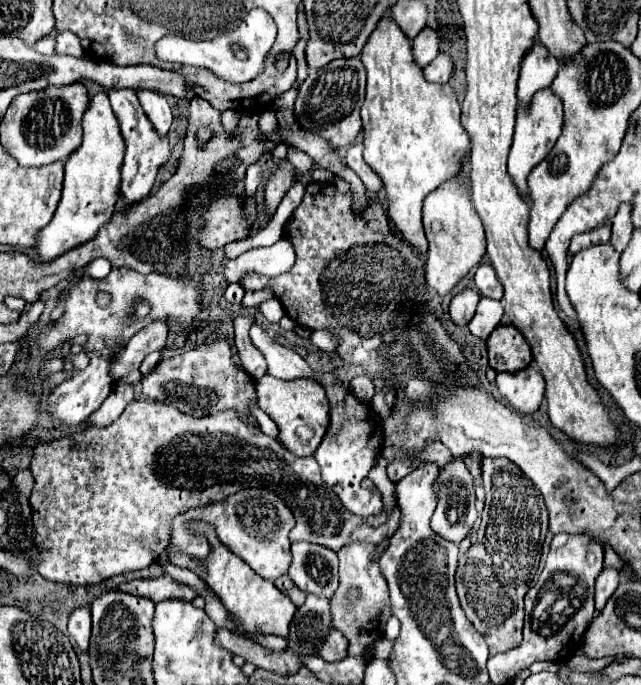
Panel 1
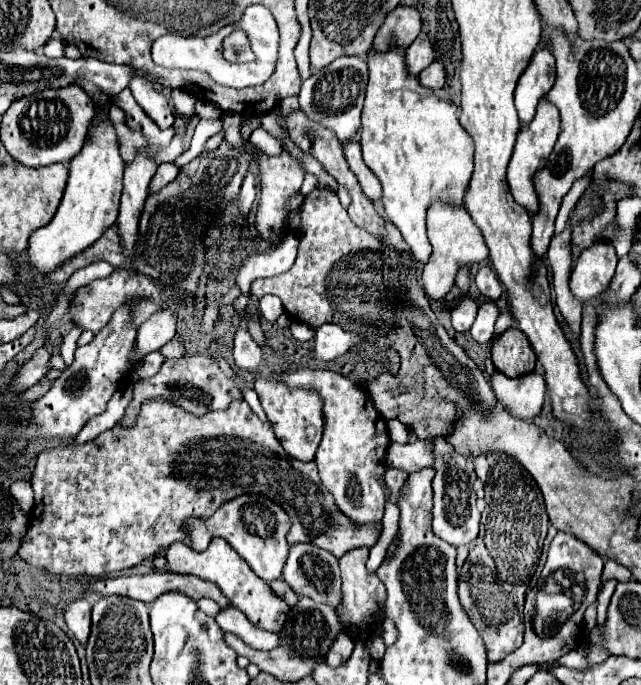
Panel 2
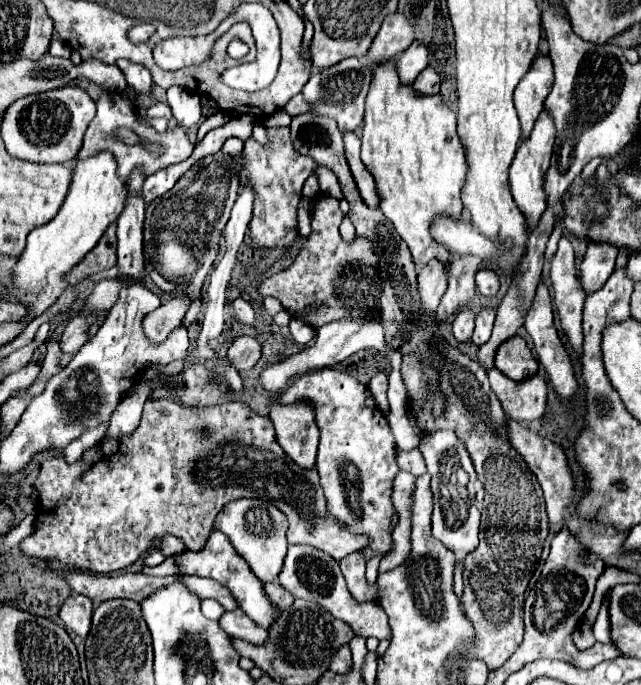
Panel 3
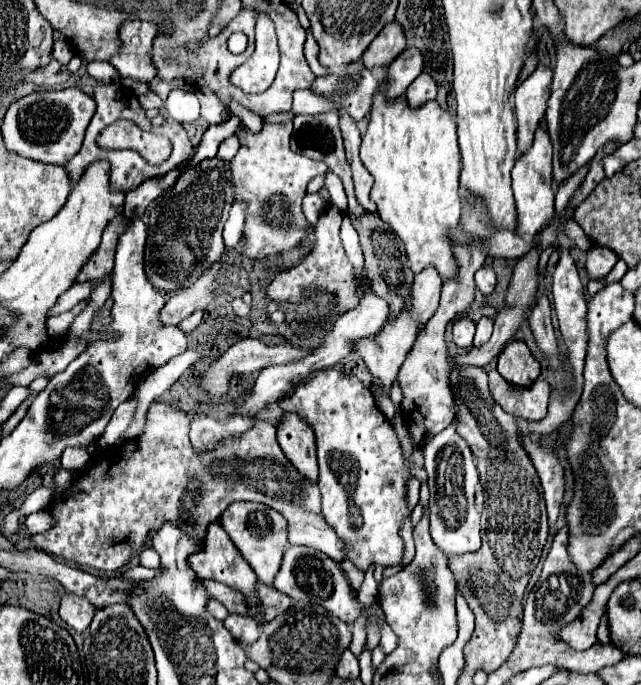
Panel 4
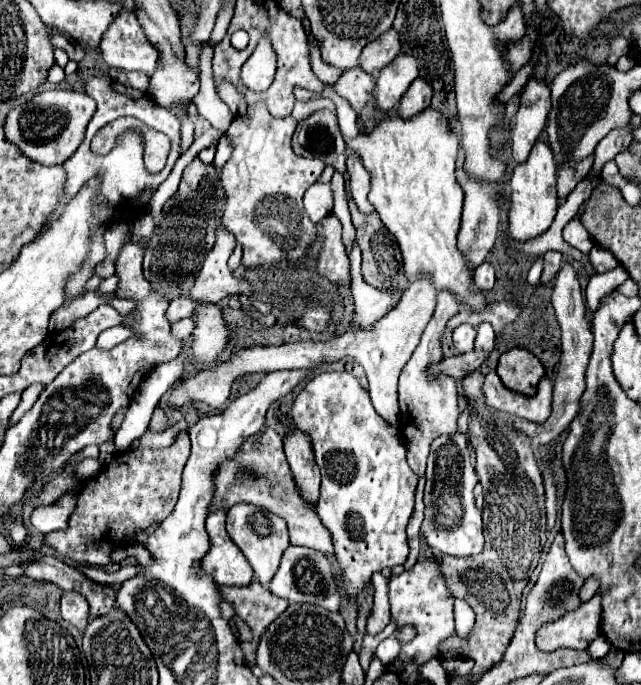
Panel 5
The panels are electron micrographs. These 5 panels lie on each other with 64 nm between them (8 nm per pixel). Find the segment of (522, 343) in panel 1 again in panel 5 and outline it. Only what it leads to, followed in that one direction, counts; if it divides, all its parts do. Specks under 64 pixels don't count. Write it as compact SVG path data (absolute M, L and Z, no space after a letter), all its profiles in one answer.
M524 348L508 350L500 356L498 376L506 388L518 390L524 396L534 396L540 378L546 374L540 360Z

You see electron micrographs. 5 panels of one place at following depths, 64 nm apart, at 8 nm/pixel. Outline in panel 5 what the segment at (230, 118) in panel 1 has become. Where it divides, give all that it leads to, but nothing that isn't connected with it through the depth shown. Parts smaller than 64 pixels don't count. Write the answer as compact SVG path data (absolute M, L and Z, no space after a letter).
M224 134L219 141L213 161L217 170L220 170L223 167L223 163L229 159L231 152L232 147L230 144L230 139L228 138L227 134Z

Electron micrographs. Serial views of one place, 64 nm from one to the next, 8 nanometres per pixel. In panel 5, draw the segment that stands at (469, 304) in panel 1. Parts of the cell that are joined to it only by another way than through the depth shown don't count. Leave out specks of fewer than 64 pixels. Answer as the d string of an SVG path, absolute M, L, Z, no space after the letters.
M462 324L454 330L454 348L460 354L474 350L474 338L476 338L476 330L470 324Z

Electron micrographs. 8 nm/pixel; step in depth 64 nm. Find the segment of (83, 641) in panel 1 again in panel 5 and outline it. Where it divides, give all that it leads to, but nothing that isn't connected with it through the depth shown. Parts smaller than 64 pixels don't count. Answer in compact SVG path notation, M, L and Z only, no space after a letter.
M64 592L60 610L62 610L62 618L74 624L80 632L88 626L88 602L78 592Z

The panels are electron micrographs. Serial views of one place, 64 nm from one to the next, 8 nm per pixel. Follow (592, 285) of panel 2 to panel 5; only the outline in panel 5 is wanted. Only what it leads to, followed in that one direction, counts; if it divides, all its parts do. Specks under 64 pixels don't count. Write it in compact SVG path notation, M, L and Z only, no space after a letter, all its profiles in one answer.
M594 246L588 256L590 256L590 262L592 262L592 266L594 266L594 270L596 270L598 274L600 274L600 272L608 272L608 270L612 270L612 268L618 266L616 256L614 256L612 252L600 248L600 246Z

